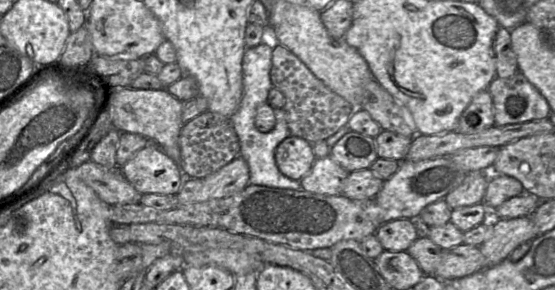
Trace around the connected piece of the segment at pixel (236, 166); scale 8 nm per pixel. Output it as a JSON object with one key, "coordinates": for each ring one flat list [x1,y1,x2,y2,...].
{"coordinates":[[238,156,207,177,186,178,176,197,178,205,204,202,235,194,249,183,248,165]]}

